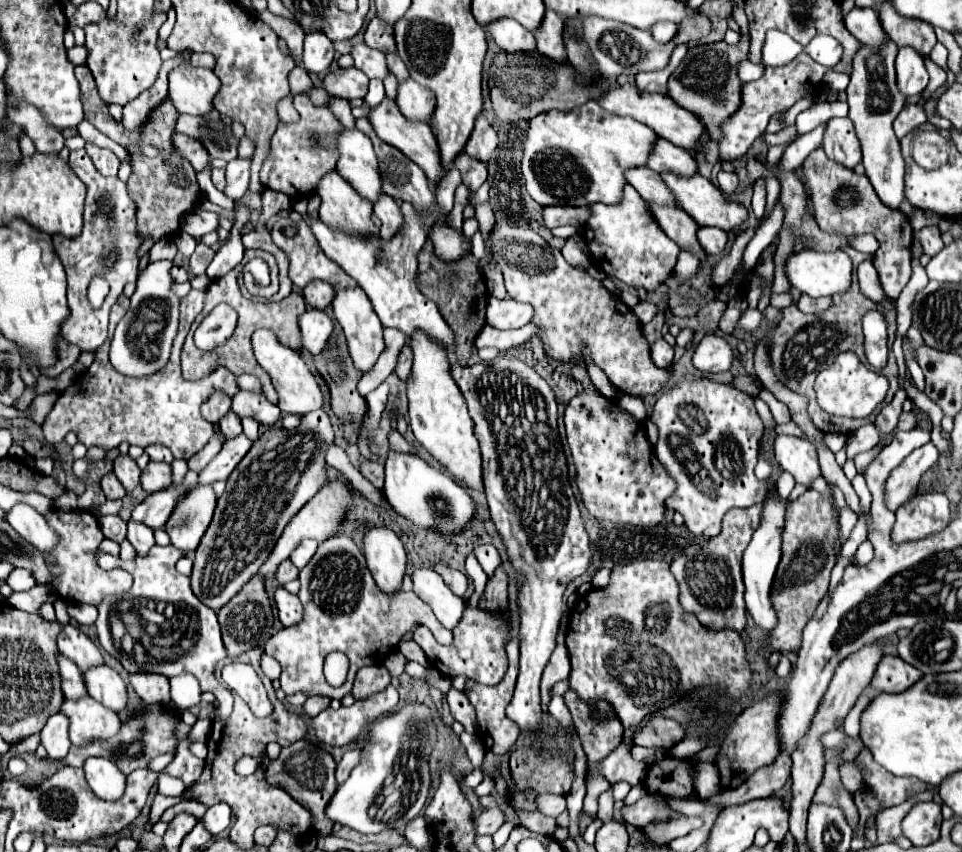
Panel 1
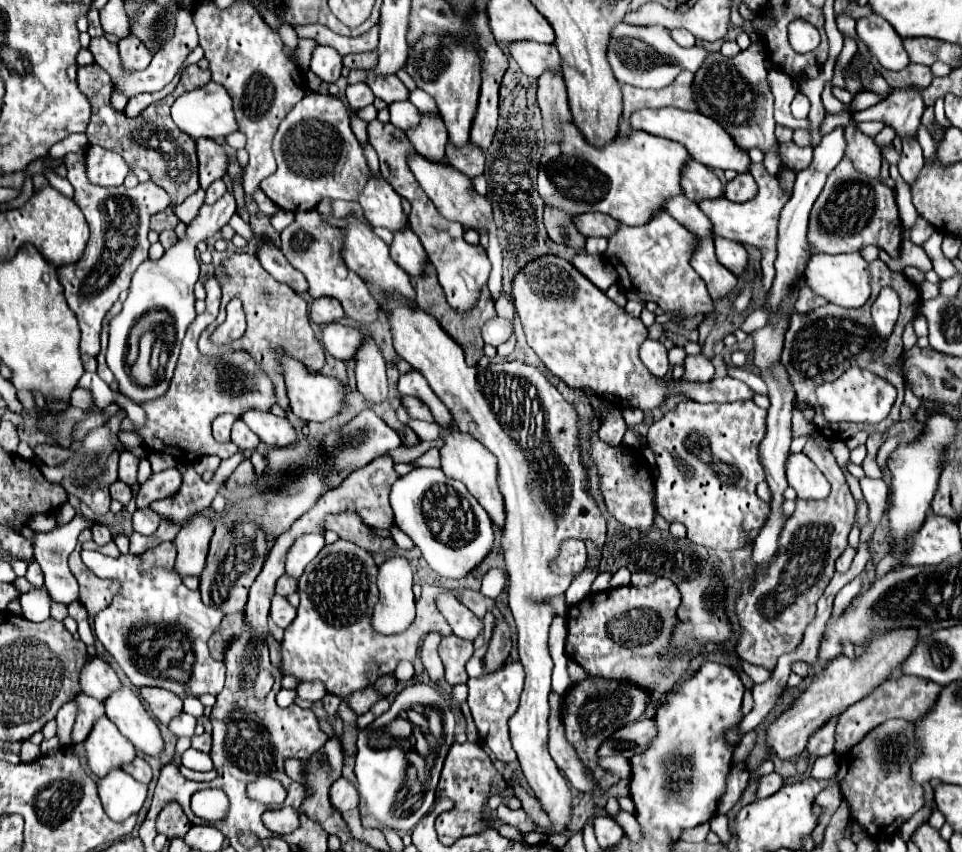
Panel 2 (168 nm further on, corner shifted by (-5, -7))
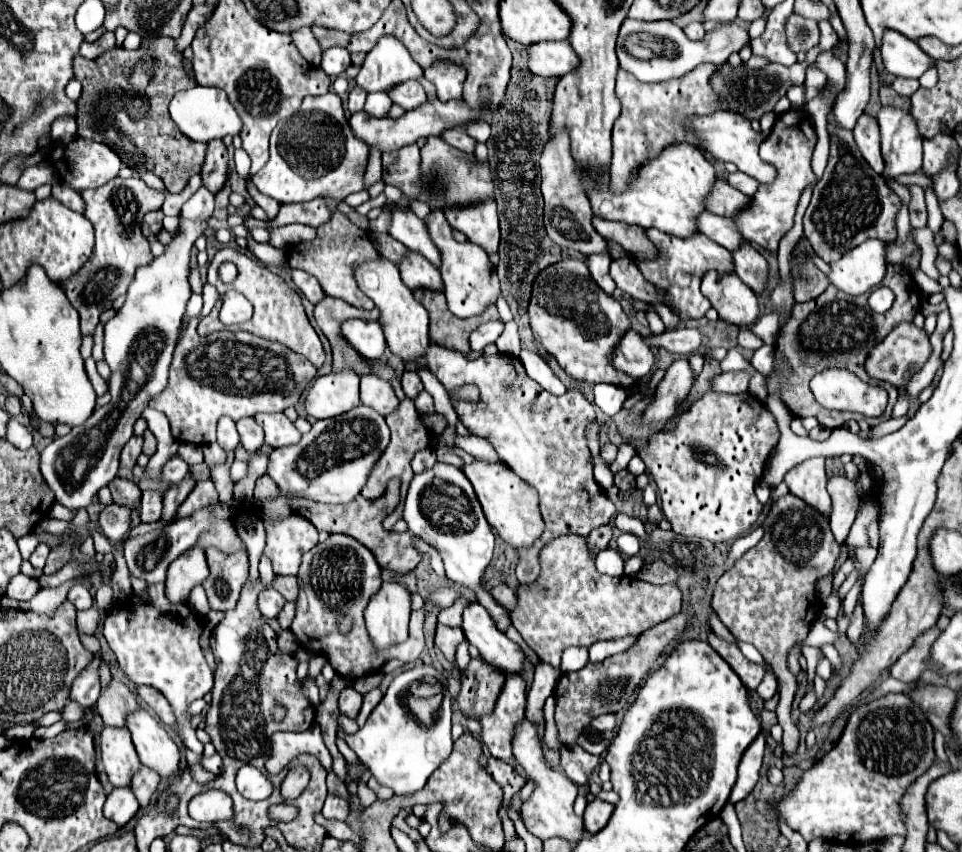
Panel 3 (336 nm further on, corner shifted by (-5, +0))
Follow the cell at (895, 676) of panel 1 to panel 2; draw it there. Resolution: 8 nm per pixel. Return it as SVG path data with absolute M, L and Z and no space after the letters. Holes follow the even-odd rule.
M903 675L899 679L887 679L869 697L857 701L845 713L839 715L837 729L835 729L835 753L837 755L847 753L853 745L857 745L865 737L865 733L869 733L869 729L881 725L887 719L901 717L907 721L921 721L935 705L939 693L941 693L941 685L935 685L933 681L923 681L921 677Z

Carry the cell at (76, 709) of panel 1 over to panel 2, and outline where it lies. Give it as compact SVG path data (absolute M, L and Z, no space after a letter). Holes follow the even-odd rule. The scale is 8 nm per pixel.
M101 717L85 741L89 767L97 777L105 777L111 769L119 769L135 759L135 747L119 733L115 723Z

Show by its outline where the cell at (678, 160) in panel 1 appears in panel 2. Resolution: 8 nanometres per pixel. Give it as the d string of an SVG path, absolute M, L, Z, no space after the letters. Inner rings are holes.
M689 161L685 165L681 185L683 185L685 197L695 203L703 199L717 199L725 195L719 177L709 167L703 167L697 161Z

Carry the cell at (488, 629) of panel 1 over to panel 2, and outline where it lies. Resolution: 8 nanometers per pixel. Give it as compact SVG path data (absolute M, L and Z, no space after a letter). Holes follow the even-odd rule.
M443 637L439 643L439 657L445 665L445 679L451 685L465 683L467 673L465 673L465 663L473 655L473 643L459 639L459 637Z

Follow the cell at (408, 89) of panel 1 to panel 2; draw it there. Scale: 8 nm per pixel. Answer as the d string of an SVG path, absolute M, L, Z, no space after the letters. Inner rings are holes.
M421 117L419 127L407 131L415 151L433 163L445 163L445 145L449 141L445 123L437 117Z

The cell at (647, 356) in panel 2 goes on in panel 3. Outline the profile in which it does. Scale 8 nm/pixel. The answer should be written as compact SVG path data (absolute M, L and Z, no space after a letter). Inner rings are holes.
M629 330L621 338L621 342L617 344L617 348L611 356L611 362L617 370L627 372L635 380L641 380L643 376L653 372L655 354L653 354L651 346L645 342L645 338L639 332Z

